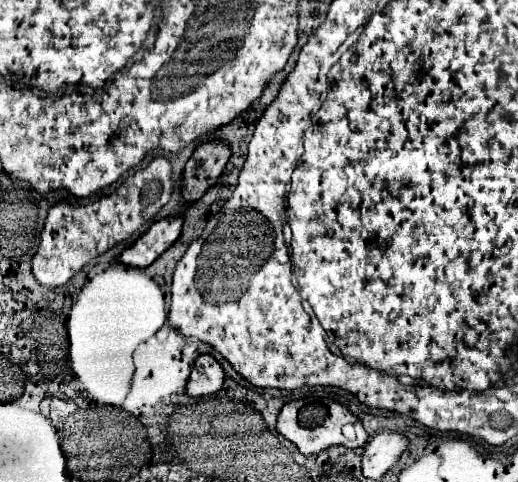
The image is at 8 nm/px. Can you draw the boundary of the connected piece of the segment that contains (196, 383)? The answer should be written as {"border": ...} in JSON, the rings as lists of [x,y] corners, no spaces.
{"border":[[[208,353],[200,355],[192,367],[186,393],[190,397],[202,397],[202,395],[212,395],[222,389],[224,383],[224,369],[222,365]]]}

